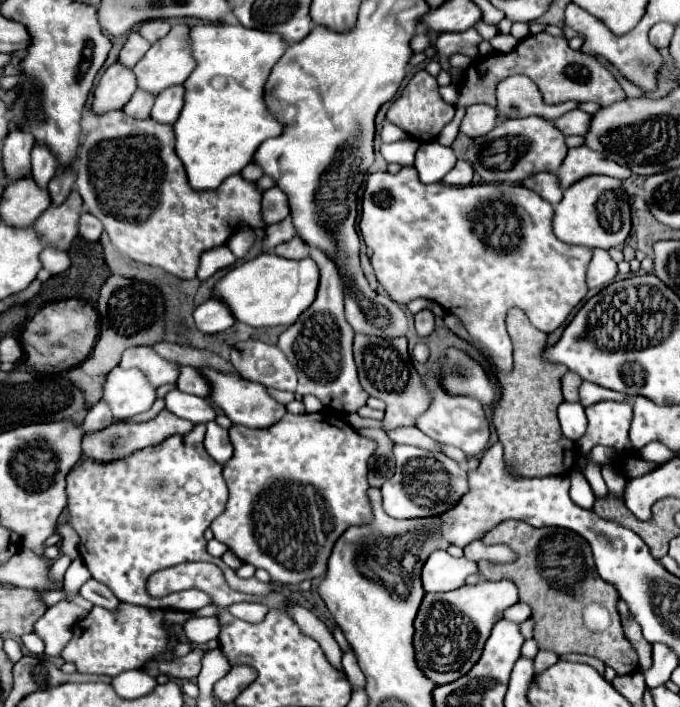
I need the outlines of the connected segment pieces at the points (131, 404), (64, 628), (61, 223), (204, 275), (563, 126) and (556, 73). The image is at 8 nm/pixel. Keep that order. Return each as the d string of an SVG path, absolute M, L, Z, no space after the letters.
M114 367L114 371L110 371L110 375L106 377L102 399L110 405L114 417L130 419L154 405L156 389L148 381L144 371L136 367Z
M60 601L52 605L44 617L40 617L34 625L34 633L42 637L46 643L46 655L48 657L58 657L66 643L72 637L72 625L84 617L86 611L80 609L78 605L70 605L66 601Z
M70 191L66 201L58 207L48 207L34 223L36 231L42 235L46 245L58 249L70 249L74 237L78 235L78 219L82 215L82 197L78 191Z
M228 245L222 247L214 247L210 251L206 251L200 259L200 269L198 269L198 279L210 279L216 271L232 267L236 263L234 253L228 249Z
M574 109L574 111L568 111L566 115L554 119L552 123L564 135L586 135L586 123L590 123L590 115L580 109Z
M538 33L520 41L518 47L510 53L492 53L488 57L476 59L464 73L464 81L460 83L460 99L456 107L460 105L468 107L472 103L488 103L496 107L494 91L498 81L516 73L524 73L530 79L534 79L540 93L544 95L544 103L548 105L558 105L564 101L578 101L578 103L594 101L600 107L608 107L616 101L626 99L626 93L620 87L620 83L596 57L572 51L568 47L566 37L552 37L548 33Z

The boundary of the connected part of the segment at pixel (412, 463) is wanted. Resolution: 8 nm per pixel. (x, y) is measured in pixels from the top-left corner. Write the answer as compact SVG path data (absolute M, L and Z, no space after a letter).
M394 445L396 473L382 485L384 511L394 519L436 517L454 507L468 493L468 473L444 453L432 453L412 445Z

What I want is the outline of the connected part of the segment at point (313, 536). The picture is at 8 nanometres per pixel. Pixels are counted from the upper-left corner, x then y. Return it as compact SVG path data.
M318 411L318 413L300 413L300 415L292 415L292 413L286 413L282 421L278 421L276 425L272 427L266 427L266 429L246 429L242 425L232 425L230 427L230 441L234 443L234 455L232 459L224 465L224 479L226 479L226 485L230 489L230 499L226 503L226 511L216 517L210 525L210 529L214 531L214 537L228 545L228 549L238 557L242 559L244 563L250 563L254 567L262 567L270 573L272 577L272 583L276 585L298 585L306 579L320 579L326 575L326 569L328 569L328 559L330 559L330 553L334 549L334 543L336 539L352 525L366 525L370 523L374 517L372 517L372 507L370 507L370 499L368 499L368 457L374 453L376 449L376 443L372 439L366 439L362 435L358 435L346 421L342 415L332 415L328 411Z

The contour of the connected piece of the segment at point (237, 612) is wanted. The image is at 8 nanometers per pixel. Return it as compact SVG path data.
M234 603L228 607L228 611L234 615L234 617L240 617L248 623L258 623L266 617L268 613L268 607L266 605L260 605L260 603Z

